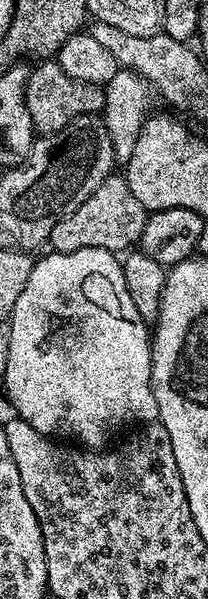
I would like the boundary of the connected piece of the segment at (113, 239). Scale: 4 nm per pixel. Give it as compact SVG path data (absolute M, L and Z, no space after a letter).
M119 173L109 174L107 180L98 184L98 188L74 212L57 218L50 232L47 245L57 254L78 252L82 248L102 248L113 252L124 252L135 247L142 236L149 211L130 192L127 177Z

